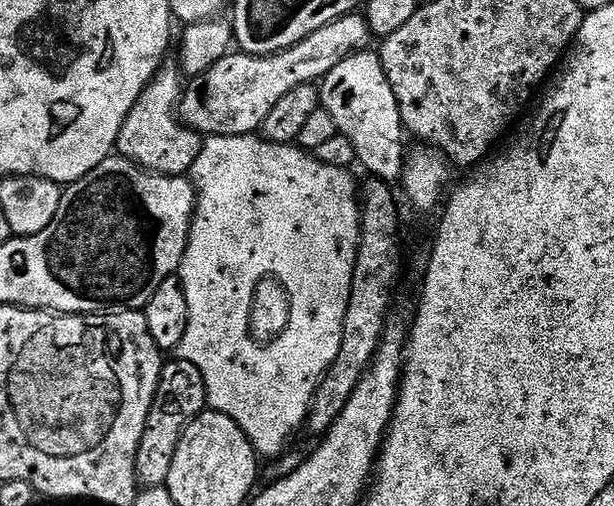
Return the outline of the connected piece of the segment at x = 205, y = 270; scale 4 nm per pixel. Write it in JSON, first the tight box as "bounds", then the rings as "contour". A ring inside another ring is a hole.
{"bounds":[176,134,362,457],"contour":[[[253,134],[253,135],[237,135],[237,136],[236,136],[236,137],[228,137],[228,136],[227,136],[227,135],[212,135],[212,136],[209,136],[209,138],[207,138],[207,139],[206,139],[206,140],[205,140],[205,142],[203,142],[203,145],[202,145],[202,151],[201,151],[201,153],[200,153],[200,154],[198,154],[198,156],[197,156],[197,157],[196,157],[196,161],[195,161],[195,162],[194,162],[194,167],[193,167],[193,170],[192,170],[192,182],[193,182],[193,185],[194,185],[194,194],[195,194],[195,196],[196,196],[196,206],[195,206],[195,209],[194,209],[194,220],[193,220],[193,221],[191,221],[191,222],[190,222],[190,236],[189,236],[189,237],[188,237],[188,241],[187,241],[187,242],[186,242],[186,256],[185,256],[185,257],[184,257],[184,258],[183,258],[183,259],[182,259],[182,269],[181,269],[181,272],[180,272],[180,282],[181,282],[181,285],[182,285],[182,292],[183,292],[183,293],[184,293],[184,297],[185,297],[185,298],[186,298],[186,300],[187,300],[187,301],[188,301],[188,321],[187,321],[187,322],[186,322],[186,332],[185,332],[185,333],[184,333],[184,337],[183,337],[183,338],[182,338],[182,340],[181,340],[181,341],[180,341],[180,345],[179,345],[179,346],[178,346],[178,349],[177,349],[177,352],[176,352],[176,355],[177,355],[177,358],[178,358],[178,359],[186,359],[186,360],[187,360],[187,361],[188,361],[188,362],[189,362],[189,363],[191,363],[191,364],[192,364],[192,365],[196,365],[196,369],[200,369],[200,377],[204,377],[204,385],[205,385],[205,386],[206,386],[206,401],[207,401],[207,404],[209,404],[209,406],[210,406],[210,407],[211,407],[211,408],[213,408],[213,410],[215,410],[215,411],[219,411],[219,412],[220,412],[220,413],[221,413],[221,414],[222,414],[222,415],[226,415],[226,416],[228,416],[228,418],[230,418],[230,419],[231,419],[231,421],[233,421],[233,422],[234,422],[234,423],[235,423],[235,424],[236,424],[236,426],[237,426],[237,427],[238,427],[238,428],[240,428],[240,429],[241,429],[241,431],[243,431],[243,433],[245,433],[245,434],[246,434],[246,436],[247,436],[247,437],[248,437],[248,441],[249,441],[249,442],[250,442],[250,443],[251,443],[251,444],[252,444],[252,445],[253,445],[253,447],[254,447],[254,449],[255,449],[255,451],[257,451],[257,452],[258,452],[258,454],[259,454],[259,456],[262,456],[262,457],[266,457],[266,455],[278,455],[278,454],[280,454],[280,453],[281,453],[281,451],[282,451],[282,450],[284,450],[284,449],[285,449],[285,447],[286,447],[286,446],[288,446],[288,445],[289,445],[289,443],[290,443],[290,438],[292,438],[292,437],[293,437],[293,435],[294,435],[294,434],[296,434],[296,433],[297,433],[297,431],[298,431],[298,430],[300,430],[300,429],[301,429],[301,427],[302,427],[302,426],[304,426],[304,425],[305,425],[305,423],[306,423],[306,418],[308,418],[308,417],[309,417],[309,415],[312,415],[312,408],[313,408],[313,407],[314,407],[314,406],[315,406],[315,403],[316,403],[316,400],[317,400],[317,397],[318,397],[318,393],[319,393],[319,390],[320,390],[320,388],[321,388],[321,387],[322,387],[322,386],[323,386],[323,384],[325,384],[325,383],[326,383],[326,382],[327,382],[327,379],[328,379],[328,376],[329,376],[329,374],[330,374],[330,372],[331,372],[331,370],[332,370],[332,368],[333,368],[333,365],[334,365],[334,362],[335,362],[335,361],[337,361],[337,360],[338,360],[338,358],[339,358],[339,357],[340,357],[340,349],[341,349],[341,348],[342,348],[342,338],[343,338],[343,337],[344,337],[344,323],[345,323],[345,321],[346,321],[346,314],[347,314],[347,313],[348,313],[348,307],[349,307],[349,305],[350,305],[350,295],[351,295],[351,294],[352,294],[352,293],[353,293],[353,291],[354,291],[354,270],[355,270],[355,269],[356,269],[356,261],[357,261],[357,260],[358,260],[358,240],[359,240],[359,238],[360,238],[360,236],[361,236],[361,234],[362,234],[362,213],[361,213],[361,210],[360,210],[360,195],[359,195],[359,192],[358,192],[358,191],[357,191],[357,190],[356,190],[356,183],[355,183],[355,187],[354,187],[354,179],[353,179],[353,177],[352,177],[352,176],[350,176],[350,175],[349,175],[349,174],[351,174],[351,172],[350,172],[350,171],[349,171],[349,170],[346,170],[346,169],[343,169],[343,168],[341,168],[341,167],[331,167],[331,166],[330,166],[330,165],[328,165],[328,164],[324,164],[324,163],[322,163],[322,162],[321,162],[321,161],[320,161],[320,160],[318,160],[318,159],[316,159],[316,158],[315,158],[315,156],[314,156],[314,155],[313,155],[313,154],[310,154],[310,153],[308,153],[308,155],[305,155],[305,153],[304,153],[304,152],[302,152],[302,151],[301,151],[301,149],[300,149],[300,148],[298,148],[298,145],[275,145],[275,144],[273,144],[273,143],[271,143],[271,142],[269,142],[269,141],[267,141],[267,140],[266,140],[266,139],[265,139],[265,138],[262,138],[262,137],[259,137],[259,136],[258,136],[258,135],[257,135],[257,134]]]}

